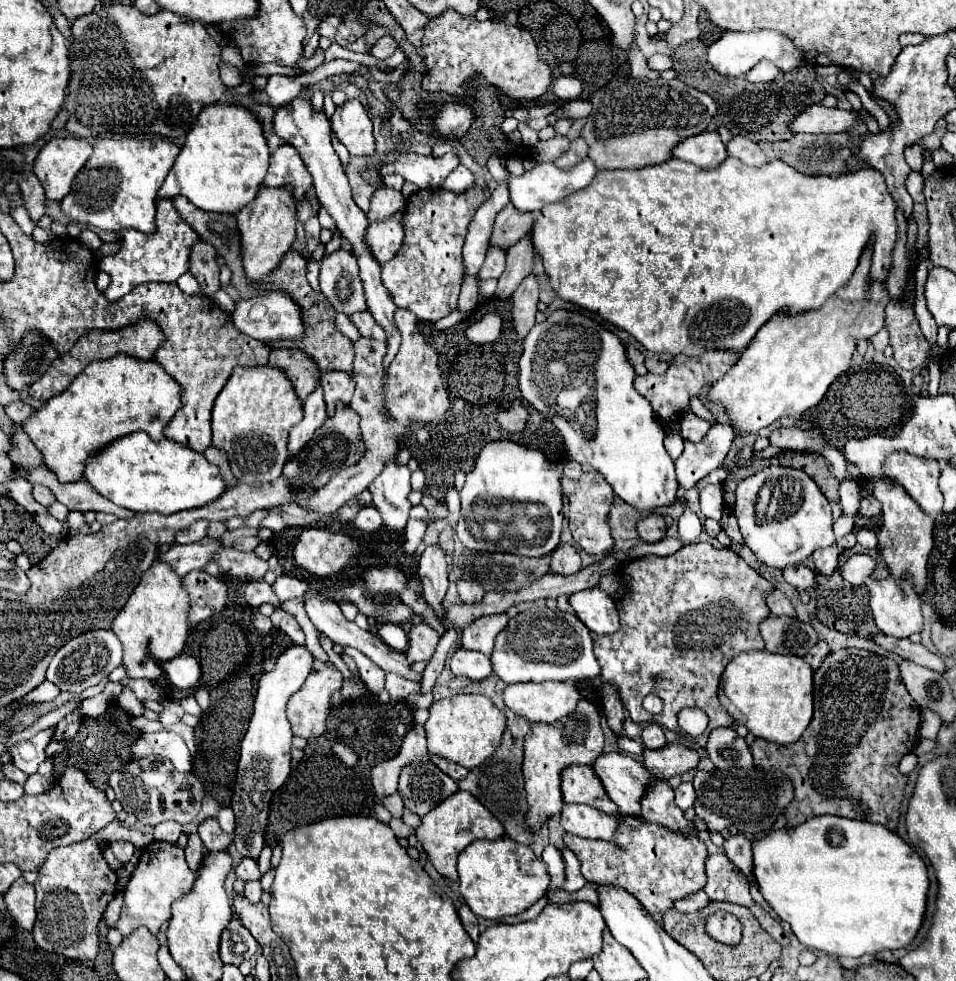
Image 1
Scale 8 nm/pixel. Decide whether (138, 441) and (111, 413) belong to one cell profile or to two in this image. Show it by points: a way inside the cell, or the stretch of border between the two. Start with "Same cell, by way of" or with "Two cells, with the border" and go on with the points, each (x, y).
Two cells, with the border (84, 479), (84, 473), (91, 456), (99, 453), (103, 448), (115, 442), (115, 440), (140, 431), (149, 434), (154, 441), (159, 441), (164, 437)

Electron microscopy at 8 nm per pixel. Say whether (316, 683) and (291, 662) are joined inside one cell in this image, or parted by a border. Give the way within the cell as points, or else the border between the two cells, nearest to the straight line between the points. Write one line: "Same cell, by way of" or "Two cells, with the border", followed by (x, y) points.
Two cells, with the border (294, 736), (286, 715), (286, 705), (289, 698), (295, 692), (298, 692), (305, 683), (310, 671), (313, 669), (314, 661)

